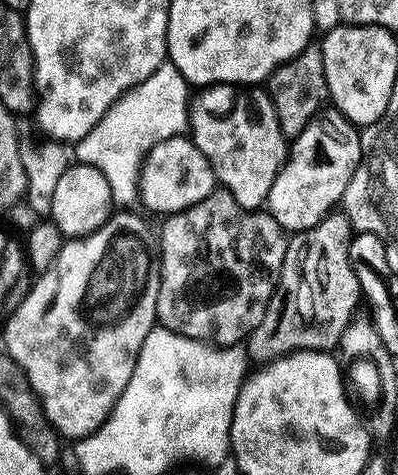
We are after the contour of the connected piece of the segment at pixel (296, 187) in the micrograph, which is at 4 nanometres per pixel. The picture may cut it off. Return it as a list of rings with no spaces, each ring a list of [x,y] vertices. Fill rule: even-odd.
[[[336,109],[326,110],[316,119],[312,119],[307,125],[307,129],[303,129],[303,133],[299,133],[292,140],[289,158],[281,167],[281,172],[275,177],[275,185],[271,185],[267,204],[269,214],[275,217],[275,221],[279,221],[279,225],[287,233],[306,231],[319,225],[319,221],[328,217],[340,204],[343,193],[347,189],[347,181],[351,181],[360,160],[361,131],[350,123],[340,111]]]

